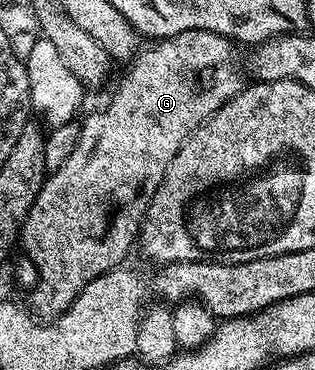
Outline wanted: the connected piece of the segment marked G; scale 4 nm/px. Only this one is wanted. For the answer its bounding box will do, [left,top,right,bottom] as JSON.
[21,29,245,315]

